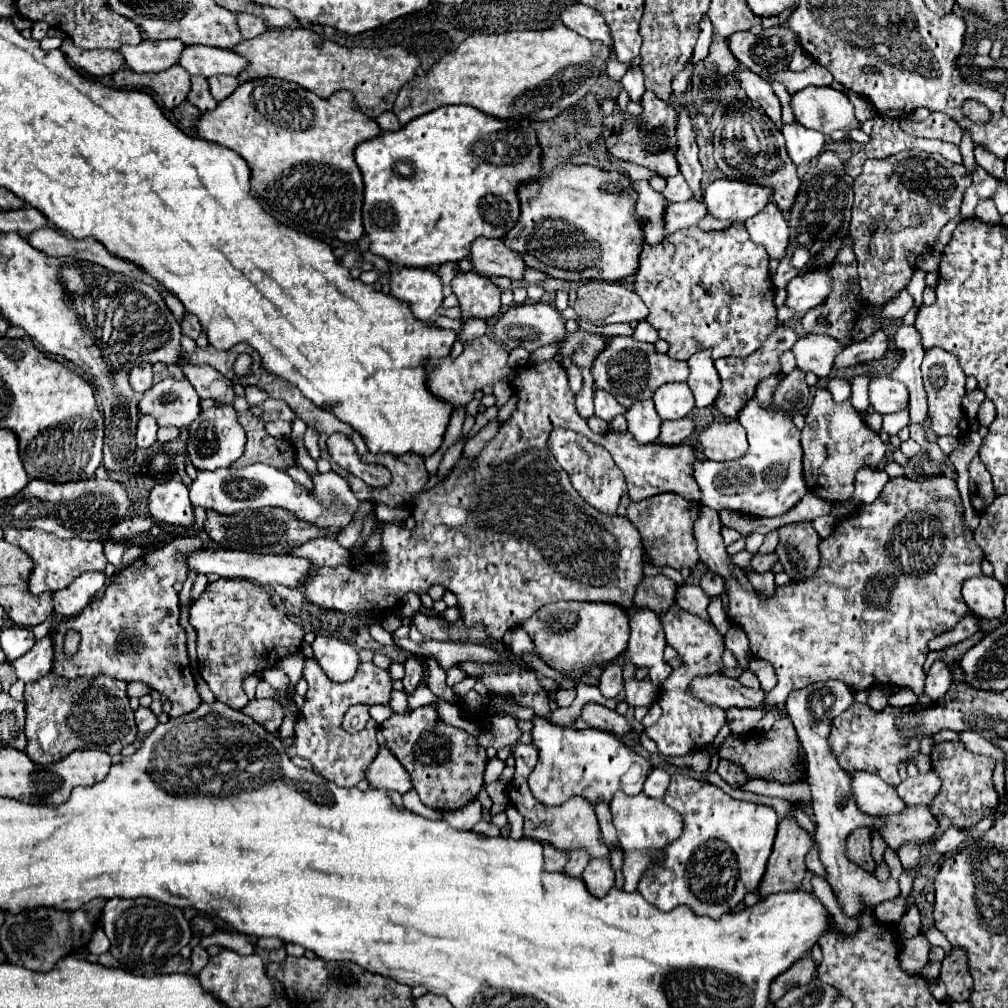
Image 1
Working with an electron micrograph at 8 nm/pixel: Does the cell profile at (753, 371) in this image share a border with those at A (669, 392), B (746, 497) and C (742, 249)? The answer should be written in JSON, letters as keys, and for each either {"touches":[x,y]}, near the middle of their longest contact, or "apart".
{"A":"apart","B":{"touches":[743,407]},"C":{"touches":[750,352]}}

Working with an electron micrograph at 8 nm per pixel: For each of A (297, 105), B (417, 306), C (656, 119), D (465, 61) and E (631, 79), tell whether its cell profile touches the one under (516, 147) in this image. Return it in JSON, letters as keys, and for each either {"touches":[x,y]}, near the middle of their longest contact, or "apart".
{"A":{"touches":[362,179]},"B":{"touches":[414,267]},"C":"apart","D":{"touches":[459,104]},"E":"apart"}

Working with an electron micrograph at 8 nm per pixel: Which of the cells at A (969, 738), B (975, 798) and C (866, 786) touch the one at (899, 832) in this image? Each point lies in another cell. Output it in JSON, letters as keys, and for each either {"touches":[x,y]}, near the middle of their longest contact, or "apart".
{"A":"apart","B":{"touches":[934,817]},"C":{"touches":[897,813]}}

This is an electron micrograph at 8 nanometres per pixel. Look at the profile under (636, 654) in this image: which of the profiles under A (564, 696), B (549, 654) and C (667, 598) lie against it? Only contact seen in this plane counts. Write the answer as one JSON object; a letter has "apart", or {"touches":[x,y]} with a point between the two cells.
{"A":"apart","B":{"touches":[629,634]},"C":{"touches":[646,608]}}

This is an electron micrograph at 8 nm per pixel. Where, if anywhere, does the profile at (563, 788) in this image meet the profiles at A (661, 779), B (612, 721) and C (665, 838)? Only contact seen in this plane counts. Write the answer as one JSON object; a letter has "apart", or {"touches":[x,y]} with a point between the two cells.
{"A":{"touches":[645,779]},"B":{"touches":[603,730]},"C":{"touches":[624,793]}}

